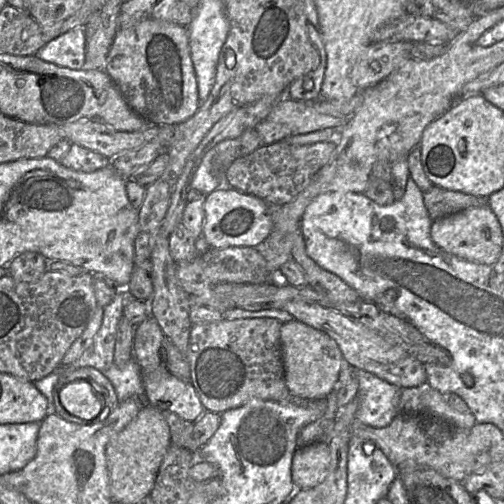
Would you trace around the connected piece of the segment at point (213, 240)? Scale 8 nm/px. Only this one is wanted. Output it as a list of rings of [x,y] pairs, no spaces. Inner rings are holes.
[[[233,188],[217,189],[206,196],[203,205],[204,222],[201,236],[210,248],[256,247],[273,229],[268,203],[263,199]]]

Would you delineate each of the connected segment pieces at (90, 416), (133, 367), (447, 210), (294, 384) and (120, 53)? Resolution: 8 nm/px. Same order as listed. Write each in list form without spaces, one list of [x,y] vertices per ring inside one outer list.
[[[66,378],[59,385],[57,397],[54,397],[54,406],[59,408],[59,402],[71,415],[91,422],[102,409],[99,398],[95,395],[91,385],[85,380],[67,382]]]
[[[134,359],[128,361],[124,367],[113,363],[102,373],[112,383],[119,401],[132,397],[144,399],[141,370]]]
[[[431,186],[424,191],[423,200],[433,221],[470,207],[486,205],[486,198],[476,197],[460,191],[447,190],[438,186]]]
[[[298,319],[283,323],[281,346],[285,383],[289,392],[308,400],[322,400],[332,391],[344,359],[338,344],[325,332]]]
[[[148,18],[130,28],[119,27],[105,72],[130,108],[151,125],[175,126],[193,116],[201,104],[187,27],[179,24]]]

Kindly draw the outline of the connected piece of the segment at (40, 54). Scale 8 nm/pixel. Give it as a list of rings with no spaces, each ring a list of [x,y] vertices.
[[[75,27],[58,36],[42,47],[36,53],[36,57],[72,70],[83,69],[85,63],[84,27]]]

